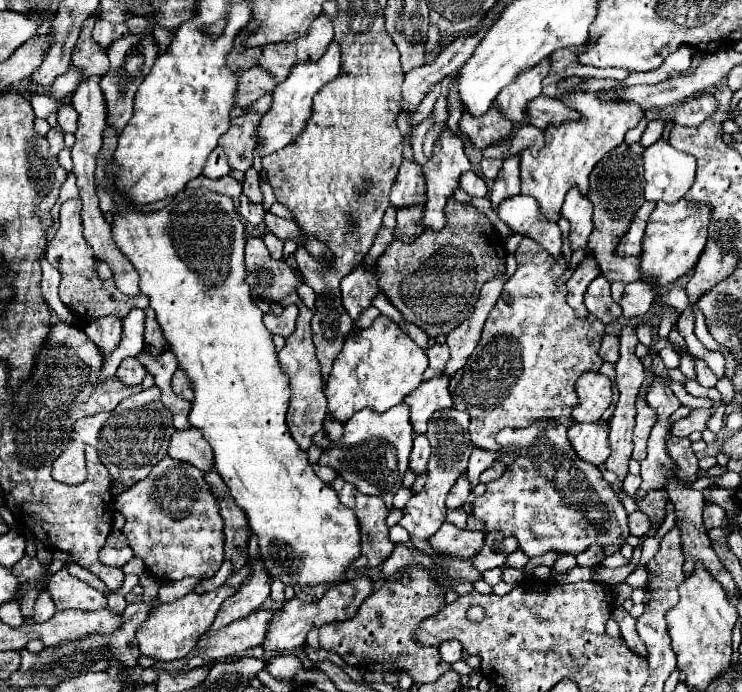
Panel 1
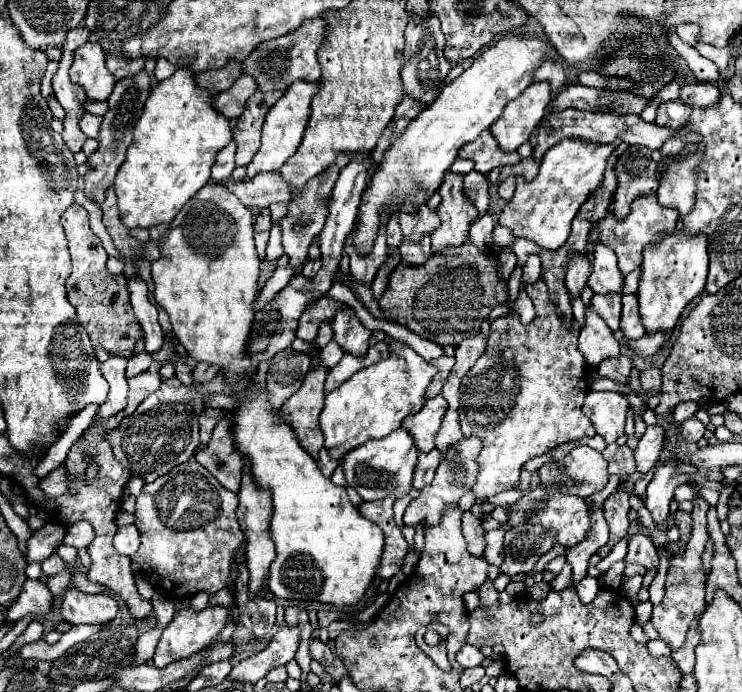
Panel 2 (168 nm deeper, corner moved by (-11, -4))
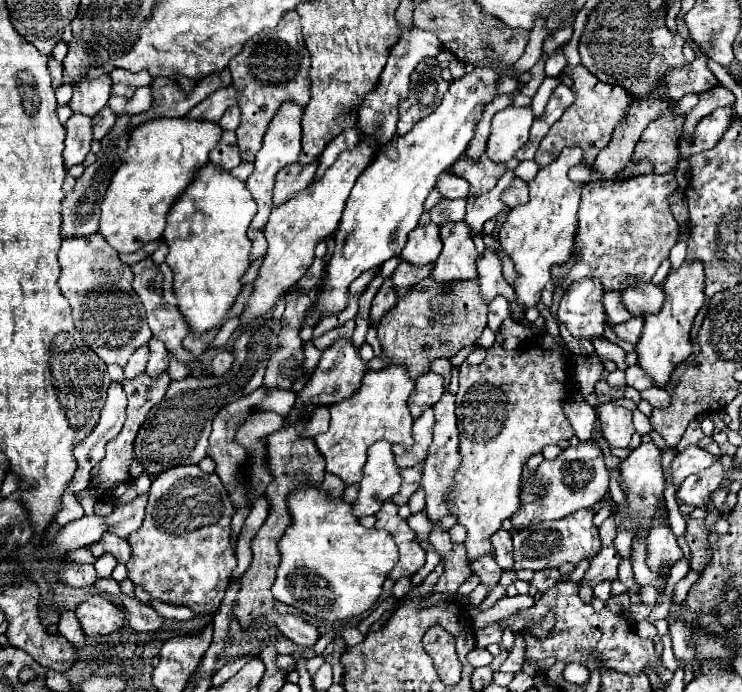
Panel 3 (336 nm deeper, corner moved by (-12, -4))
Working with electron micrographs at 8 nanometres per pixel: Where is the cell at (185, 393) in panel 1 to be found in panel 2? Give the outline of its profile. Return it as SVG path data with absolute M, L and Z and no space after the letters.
M199 362L193 370L193 380L195 382L209 382L215 374L219 372L219 366L213 366L213 364L207 364L207 362Z

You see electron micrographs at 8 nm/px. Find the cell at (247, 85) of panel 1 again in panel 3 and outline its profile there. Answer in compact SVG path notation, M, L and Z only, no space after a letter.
M226 86L226 88L220 88L216 92L212 92L206 100L202 100L198 106L194 106L190 112L188 112L188 118L198 118L198 120L210 120L210 122L220 122L222 114L238 104L238 90L234 86Z

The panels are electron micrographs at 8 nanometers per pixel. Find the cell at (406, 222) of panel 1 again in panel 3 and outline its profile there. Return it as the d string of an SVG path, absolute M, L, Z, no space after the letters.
M400 262L392 276L392 284L398 290L398 294L402 296L406 290L410 290L420 280L424 280L432 272L432 266L434 266L434 262L430 262L428 266L412 266L410 262Z

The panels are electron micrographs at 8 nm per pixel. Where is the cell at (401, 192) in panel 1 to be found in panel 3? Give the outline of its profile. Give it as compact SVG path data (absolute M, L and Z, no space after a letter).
M428 222L428 224L416 226L416 230L412 230L412 234L408 234L408 242L400 256L406 262L422 266L422 264L434 262L438 258L440 250L442 250L442 240L438 236L438 226Z

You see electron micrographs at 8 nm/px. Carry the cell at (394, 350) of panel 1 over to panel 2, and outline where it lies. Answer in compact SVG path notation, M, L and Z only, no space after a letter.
M403 342L389 344L389 352L391 354L387 360L355 372L337 390L327 394L319 424L331 460L341 462L347 452L355 450L367 440L385 438L401 426L405 416L423 408L423 394L435 374L435 368Z

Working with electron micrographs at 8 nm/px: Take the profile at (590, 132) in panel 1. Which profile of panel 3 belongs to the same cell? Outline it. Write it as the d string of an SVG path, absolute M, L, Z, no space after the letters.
M564 148L556 162L538 170L538 176L528 184L530 200L520 208L512 208L506 216L506 222L500 228L498 242L502 250L514 260L518 280L516 280L516 302L510 304L514 312L514 320L522 316L524 306L536 306L540 300L540 290L550 282L550 266L564 264L572 256L574 232L576 232L576 212L580 204L580 182L572 182L568 178L568 170L582 164L580 148Z

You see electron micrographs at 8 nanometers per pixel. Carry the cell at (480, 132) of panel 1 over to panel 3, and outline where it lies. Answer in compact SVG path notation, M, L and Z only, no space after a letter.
M486 154L480 156L480 160L464 156L460 162L456 162L456 166L452 166L452 172L470 182L470 194L482 194L486 190L492 190L498 178L506 172L506 164L492 162Z

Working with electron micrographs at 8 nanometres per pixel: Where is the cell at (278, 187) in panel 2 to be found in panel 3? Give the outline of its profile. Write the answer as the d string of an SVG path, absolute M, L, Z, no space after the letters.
M312 162L308 166L302 164L288 164L276 174L274 182L274 206L282 206L286 198L292 198L292 194L298 194L308 186L314 178L318 162Z

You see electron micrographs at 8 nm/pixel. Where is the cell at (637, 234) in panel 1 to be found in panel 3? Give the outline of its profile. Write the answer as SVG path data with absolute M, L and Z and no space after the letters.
M676 170L662 176L646 174L640 178L584 184L574 238L578 262L566 276L566 286L580 278L600 278L606 290L622 290L626 276L648 282L678 240L678 224L668 202L668 196L676 188Z

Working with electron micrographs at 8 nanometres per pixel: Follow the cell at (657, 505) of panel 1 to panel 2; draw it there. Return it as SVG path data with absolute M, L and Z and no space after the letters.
M677 510L673 516L675 516L675 526L679 528L681 538L685 540L685 546L687 546L687 540L689 540L689 536L691 536L691 514Z

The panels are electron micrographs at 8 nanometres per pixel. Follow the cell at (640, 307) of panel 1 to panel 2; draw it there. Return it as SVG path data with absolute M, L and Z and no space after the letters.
M635 294L623 296L623 314L621 314L621 332L627 340L635 340L645 336L645 328L639 318L639 306Z

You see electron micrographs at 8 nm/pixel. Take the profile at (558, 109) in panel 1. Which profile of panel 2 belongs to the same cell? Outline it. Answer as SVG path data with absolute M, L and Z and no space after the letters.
M569 108L569 110L563 110L561 116L557 116L557 114L547 115L540 123L537 130L537 144L533 148L533 158L541 160L545 150L555 146L563 138L585 138L585 140L595 140L595 142L601 142L601 144L609 144L609 142L615 142L619 138L619 140L623 140L627 144L645 146L649 150L661 150L661 146L669 138L679 138L685 144L699 144L701 142L701 136L697 132L685 130L685 126L681 126L677 130L665 128L665 126L657 126L655 122L645 122L639 114L615 116L615 114L593 114L593 112L581 112L581 110Z

